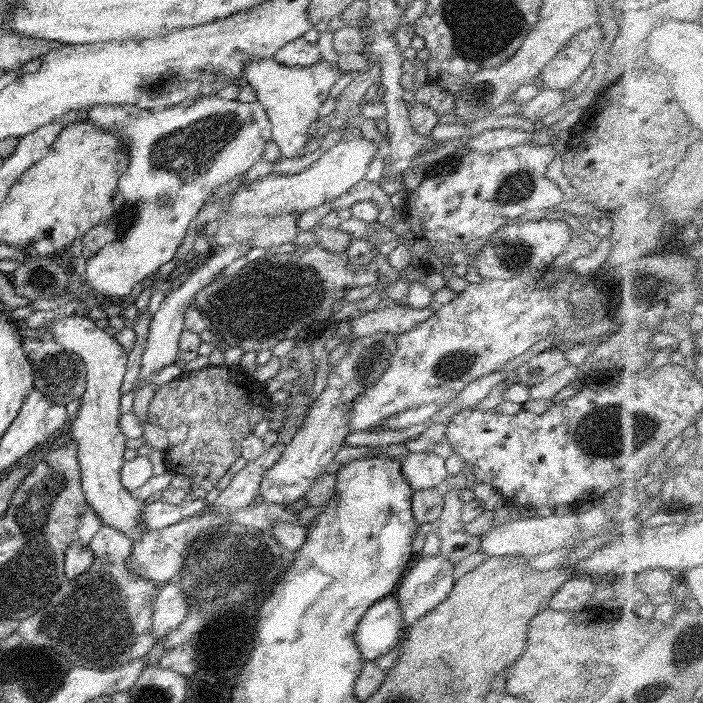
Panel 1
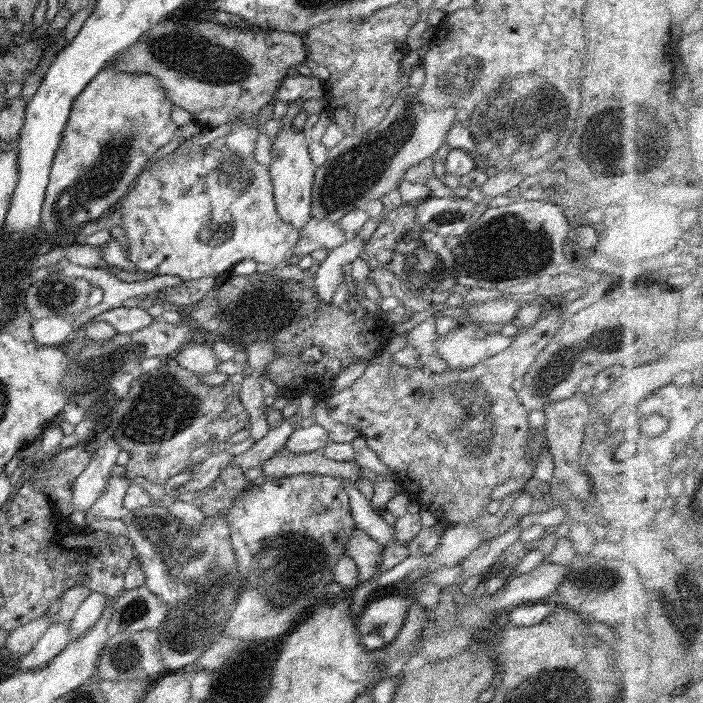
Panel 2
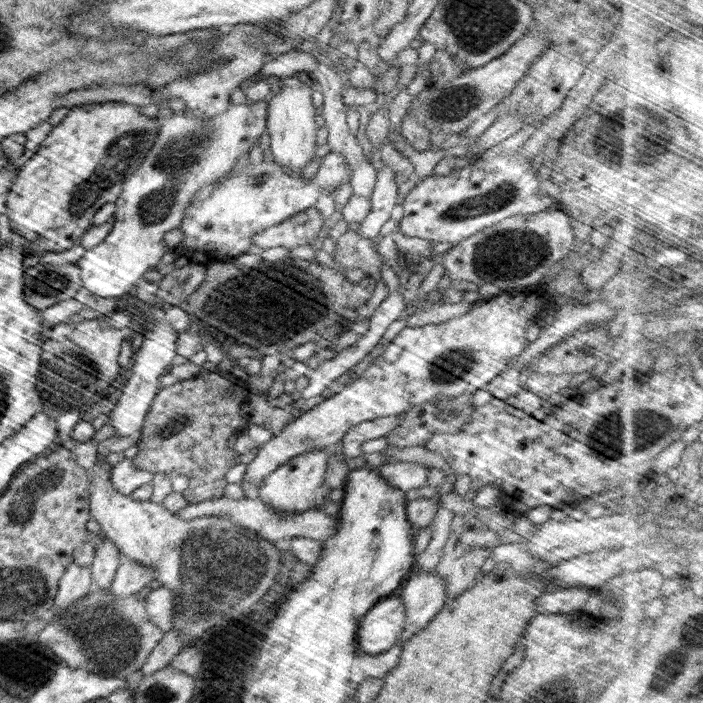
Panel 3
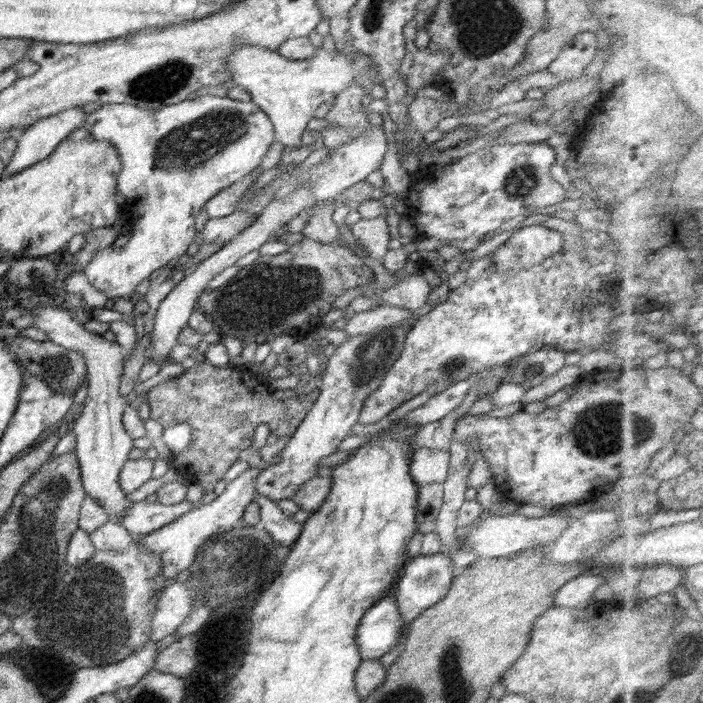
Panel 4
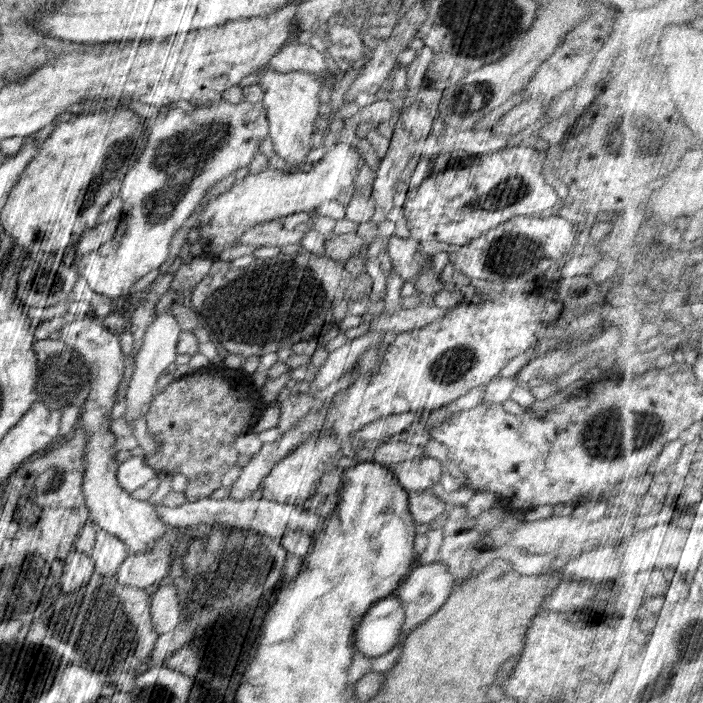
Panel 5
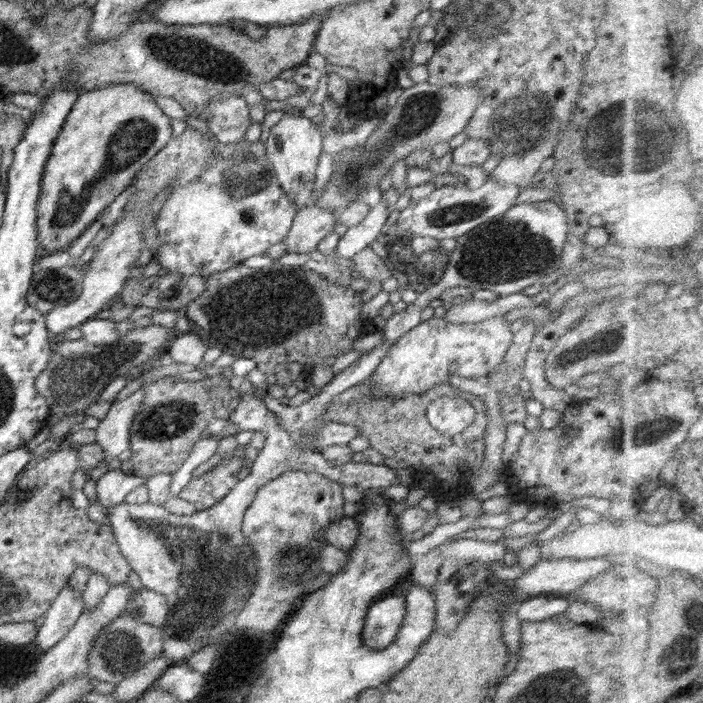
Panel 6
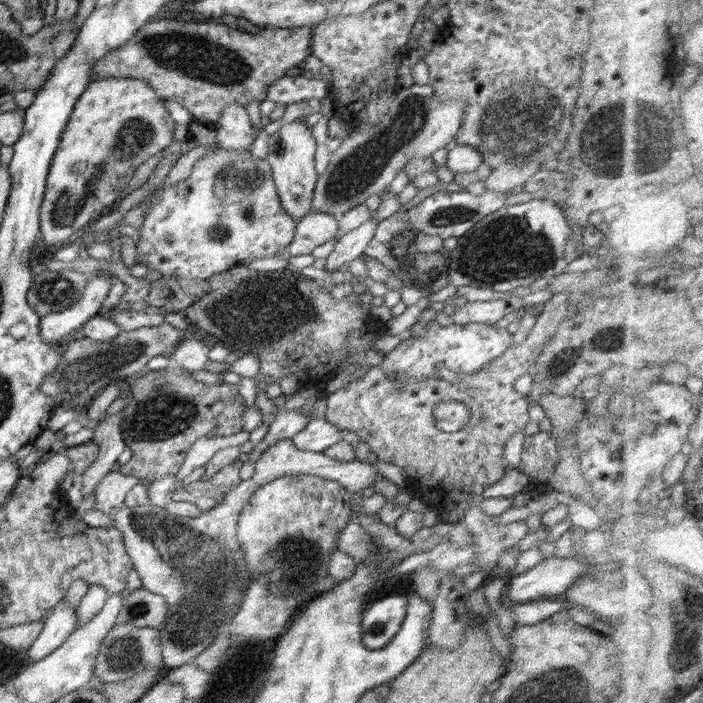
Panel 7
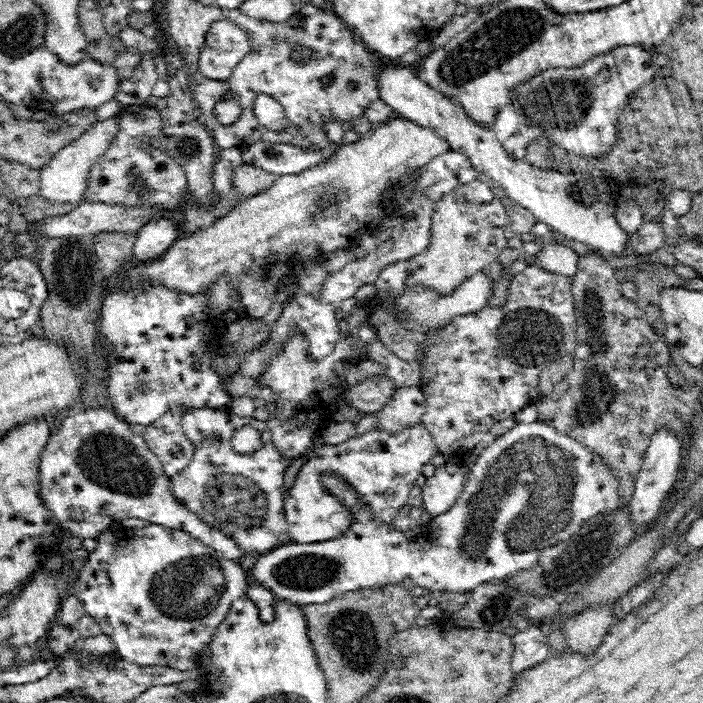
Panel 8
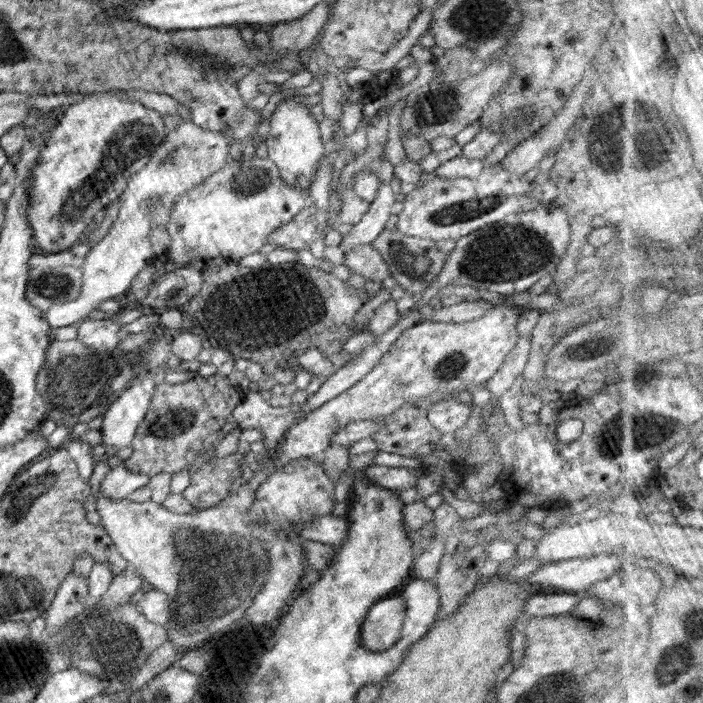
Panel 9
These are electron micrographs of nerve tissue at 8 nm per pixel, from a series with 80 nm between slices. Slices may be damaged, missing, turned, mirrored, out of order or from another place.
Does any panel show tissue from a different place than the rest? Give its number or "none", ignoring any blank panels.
8

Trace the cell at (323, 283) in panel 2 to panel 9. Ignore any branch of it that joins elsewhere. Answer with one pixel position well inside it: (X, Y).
(376, 221)

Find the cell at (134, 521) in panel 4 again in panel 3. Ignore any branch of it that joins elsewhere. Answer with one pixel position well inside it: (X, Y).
(251, 514)

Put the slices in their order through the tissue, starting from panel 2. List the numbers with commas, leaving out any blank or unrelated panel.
2, 7, 6, 9, 3, 5, 1, 4

